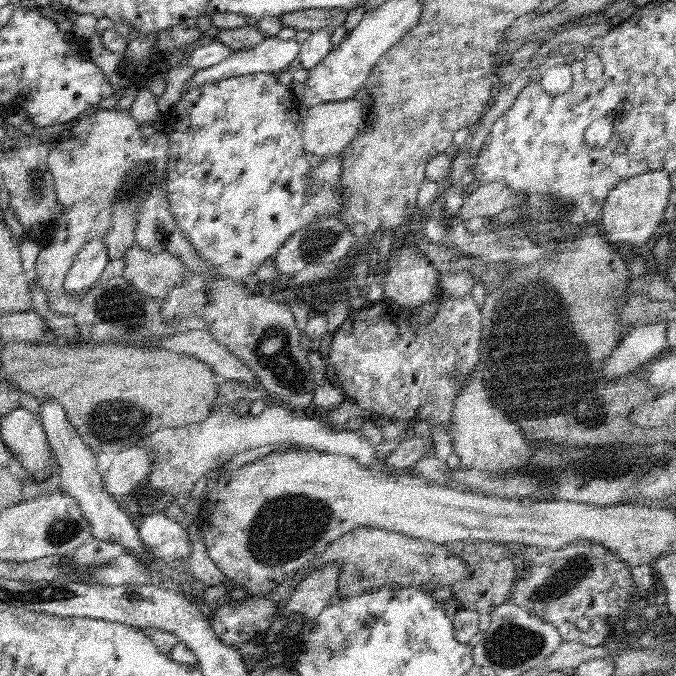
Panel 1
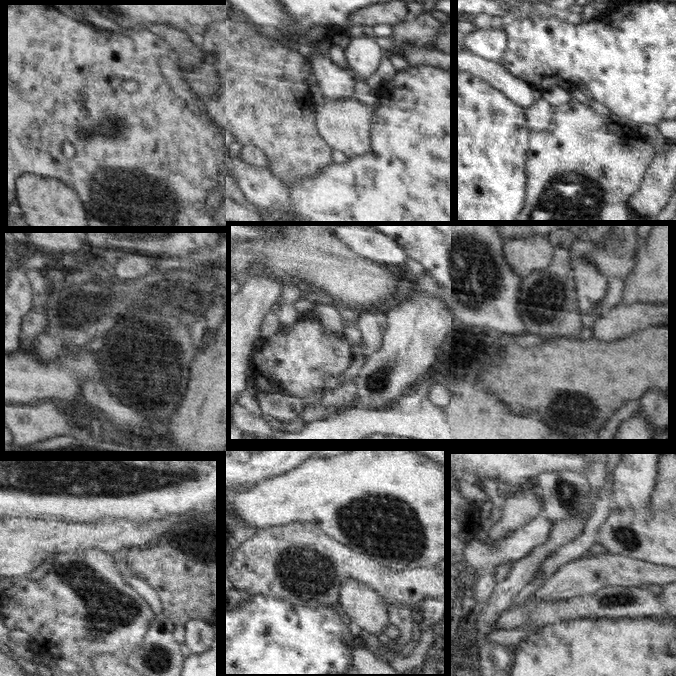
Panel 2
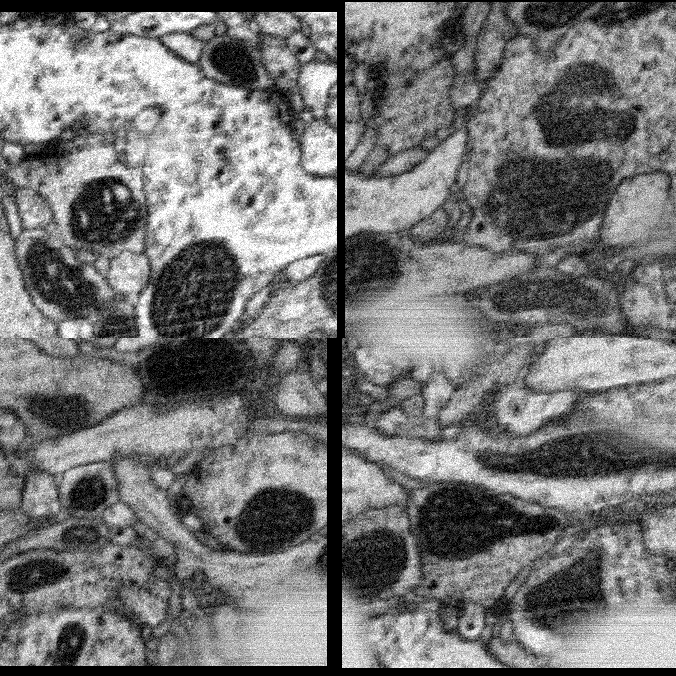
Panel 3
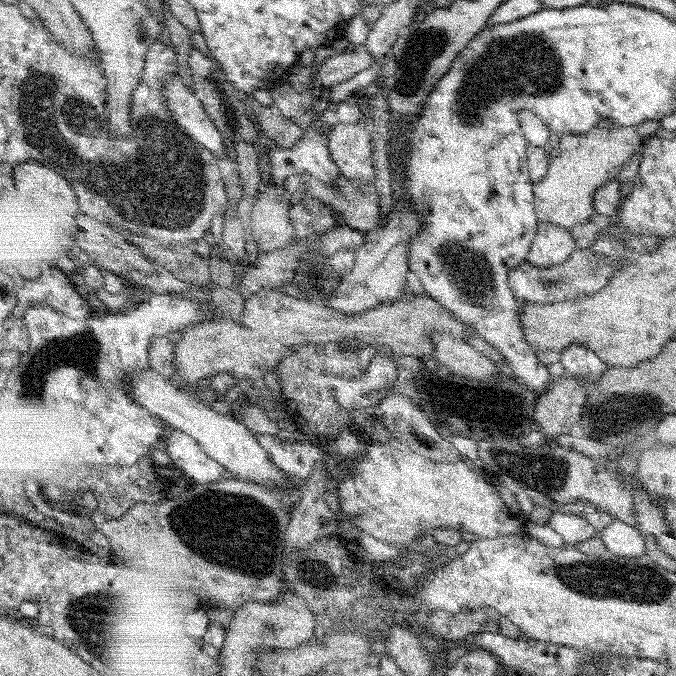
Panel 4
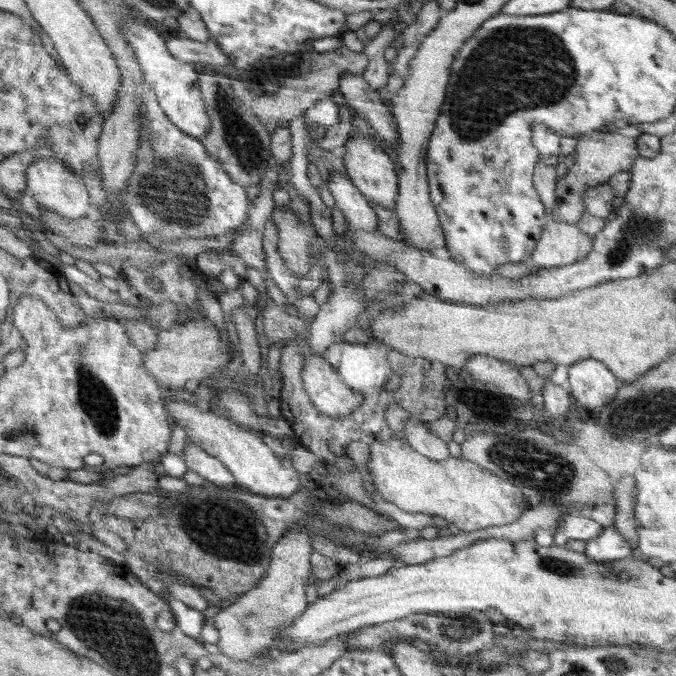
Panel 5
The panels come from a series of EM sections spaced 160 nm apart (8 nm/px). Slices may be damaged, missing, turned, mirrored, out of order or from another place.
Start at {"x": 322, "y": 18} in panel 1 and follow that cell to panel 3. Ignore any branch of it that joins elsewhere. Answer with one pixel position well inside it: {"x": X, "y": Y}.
{"x": 272, "y": 21}

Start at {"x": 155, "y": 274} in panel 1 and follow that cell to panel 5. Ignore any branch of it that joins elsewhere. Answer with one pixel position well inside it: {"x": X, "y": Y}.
{"x": 562, "y": 244}

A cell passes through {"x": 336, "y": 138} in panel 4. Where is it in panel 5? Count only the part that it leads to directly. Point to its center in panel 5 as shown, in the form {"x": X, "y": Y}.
{"x": 372, "y": 172}

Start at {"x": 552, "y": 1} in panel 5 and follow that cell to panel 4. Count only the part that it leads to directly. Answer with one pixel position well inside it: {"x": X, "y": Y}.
{"x": 522, "y": 4}

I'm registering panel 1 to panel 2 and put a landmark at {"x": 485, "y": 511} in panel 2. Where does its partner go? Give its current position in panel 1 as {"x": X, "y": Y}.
{"x": 190, "y": 508}

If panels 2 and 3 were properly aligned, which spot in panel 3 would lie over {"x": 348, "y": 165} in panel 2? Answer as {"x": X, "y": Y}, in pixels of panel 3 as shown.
{"x": 324, "y": 182}

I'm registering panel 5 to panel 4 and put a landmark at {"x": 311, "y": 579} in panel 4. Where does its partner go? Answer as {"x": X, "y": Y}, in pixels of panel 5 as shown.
{"x": 303, "y": 575}

